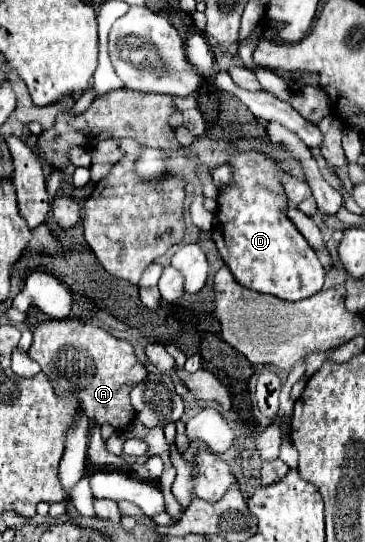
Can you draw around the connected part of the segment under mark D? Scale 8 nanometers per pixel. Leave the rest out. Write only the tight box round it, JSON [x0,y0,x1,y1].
[212,149,324,301]

